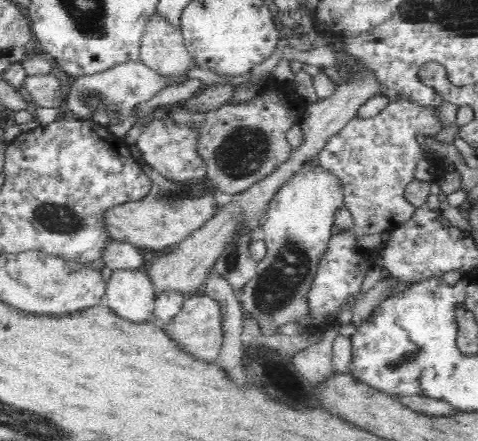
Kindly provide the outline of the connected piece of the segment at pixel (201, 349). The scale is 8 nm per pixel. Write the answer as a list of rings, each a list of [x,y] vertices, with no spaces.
[[[202,293],[185,299],[182,311],[173,316],[172,320],[162,327],[182,349],[187,350],[200,360],[206,360],[206,362],[214,362],[224,344],[222,305]]]

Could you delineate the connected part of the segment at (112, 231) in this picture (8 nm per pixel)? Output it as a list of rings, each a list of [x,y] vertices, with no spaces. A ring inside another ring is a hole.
[[[146,162],[141,163],[141,167],[152,181],[150,192],[140,200],[110,206],[102,212],[102,223],[111,239],[161,251],[182,242],[216,214],[219,204],[214,197],[214,183],[208,180],[205,186],[204,183],[178,185],[162,177]]]

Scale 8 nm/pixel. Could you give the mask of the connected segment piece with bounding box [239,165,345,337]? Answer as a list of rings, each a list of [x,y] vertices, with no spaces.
[[[306,166],[298,170],[268,202],[263,221],[261,221],[261,238],[267,246],[266,256],[257,265],[257,274],[243,287],[239,301],[249,316],[257,321],[261,333],[271,337],[285,323],[296,322],[307,313],[307,297],[314,281],[320,258],[324,254],[335,224],[337,212],[345,207],[341,180],[323,166],[311,168]]]

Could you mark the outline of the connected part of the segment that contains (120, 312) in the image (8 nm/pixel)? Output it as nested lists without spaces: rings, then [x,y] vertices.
[[[125,269],[112,272],[104,299],[104,303],[120,318],[147,322],[152,319],[157,297],[144,271]]]

